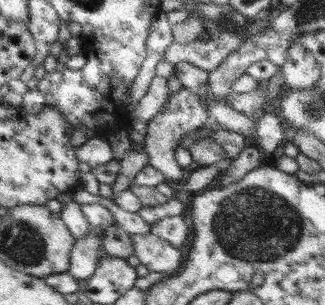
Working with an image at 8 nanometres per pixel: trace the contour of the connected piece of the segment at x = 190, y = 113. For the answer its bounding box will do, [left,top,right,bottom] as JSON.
[145,85,211,181]

